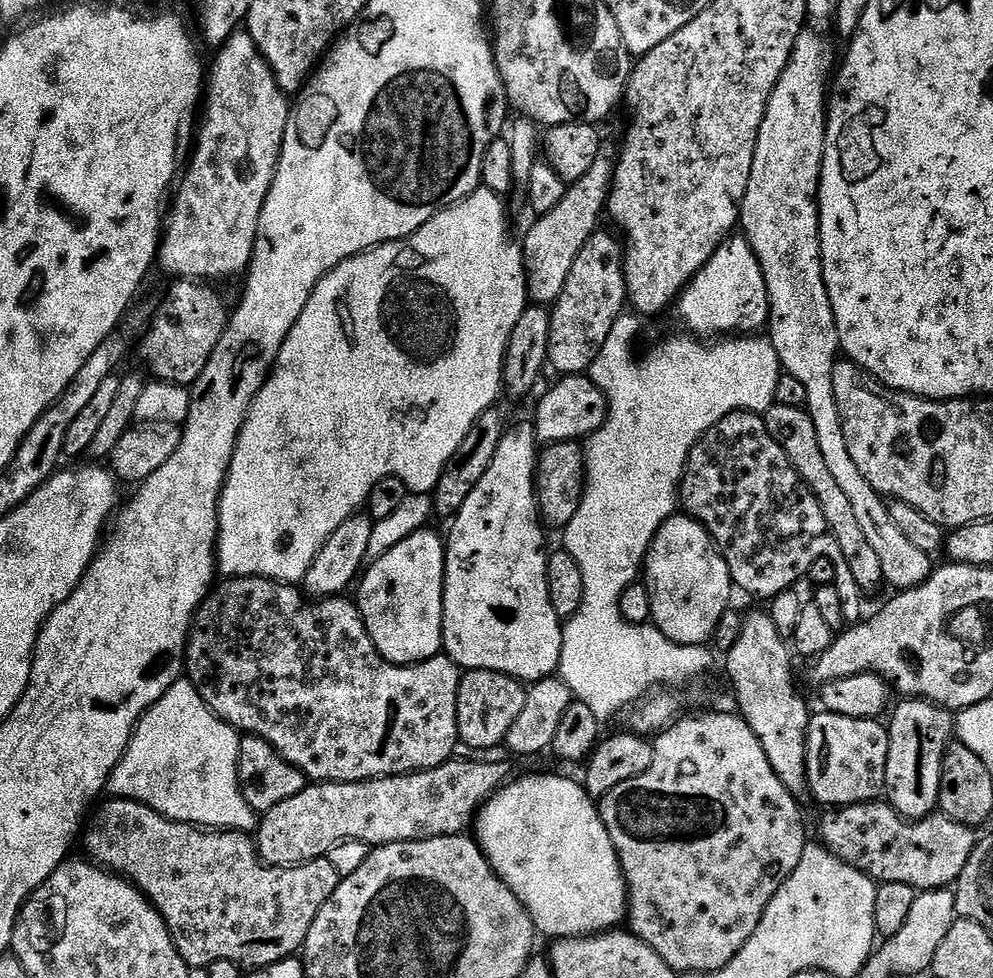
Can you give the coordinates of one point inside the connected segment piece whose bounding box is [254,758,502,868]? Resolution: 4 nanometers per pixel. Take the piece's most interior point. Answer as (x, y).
(441, 801)

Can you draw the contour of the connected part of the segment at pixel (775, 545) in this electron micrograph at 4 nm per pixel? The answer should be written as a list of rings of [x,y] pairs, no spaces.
[[[731,412],[726,418],[722,418],[715,426],[705,434],[700,441],[693,446],[688,455],[688,461],[684,465],[684,476],[680,479],[678,489],[678,504],[682,509],[683,515],[692,517],[704,529],[707,530],[712,543],[716,545],[716,551],[726,562],[726,566],[732,575],[732,583],[737,589],[749,592],[752,596],[761,596],[764,602],[771,601],[772,597],[789,591],[807,573],[809,566],[824,557],[831,557],[834,552],[834,541],[827,526],[826,520],[816,502],[815,497],[805,487],[804,481],[799,474],[792,468],[778,442],[770,437],[764,425],[763,415],[755,412]]]

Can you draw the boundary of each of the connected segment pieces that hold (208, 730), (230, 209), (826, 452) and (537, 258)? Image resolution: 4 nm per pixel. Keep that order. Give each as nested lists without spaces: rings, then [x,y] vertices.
[[[173,682],[166,694],[162,694],[162,698],[140,717],[132,729],[124,756],[106,781],[107,791],[113,797],[145,804],[159,816],[179,824],[191,824],[205,830],[251,833],[257,827],[258,816],[244,803],[244,793],[240,791],[240,780],[236,777],[240,741],[236,729],[219,720],[200,696],[180,696],[179,683]]]
[[[247,31],[233,32],[232,37],[220,45],[215,56],[216,61],[213,64],[211,61],[206,72],[206,95],[202,100],[204,121],[196,136],[196,149],[192,152],[188,173],[179,177],[178,187],[171,197],[166,227],[158,247],[159,267],[161,264],[172,278],[201,282],[217,282],[227,276],[236,276],[239,272],[241,275],[252,260],[256,222],[268,197],[268,187],[277,179],[276,167],[285,147],[286,122],[290,111],[289,101],[284,101],[287,100],[285,93],[277,87],[272,72]]]
[[[820,434],[817,435],[817,440],[818,450],[822,452],[822,462],[826,462],[826,470],[830,470],[830,478],[834,478],[838,490],[842,490],[842,494],[846,494],[846,499],[850,502],[850,510],[858,522],[858,530],[862,530],[862,538],[866,538],[870,550],[874,550],[874,554],[878,554],[878,562],[882,566],[884,575],[883,583],[885,585],[893,584],[893,589],[896,590],[916,588],[927,576],[932,575],[934,571],[933,557],[911,545],[892,525],[888,518],[885,497],[875,492],[870,486],[870,482],[866,482],[866,478],[862,478],[862,474],[854,466],[854,460],[850,458],[850,452],[846,450],[843,436]]]
[[[602,154],[582,174],[582,178],[571,181],[564,189],[564,197],[554,210],[545,216],[535,217],[522,239],[524,254],[524,272],[528,275],[528,299],[536,306],[551,306],[562,294],[562,286],[566,286],[566,278],[570,278],[570,266],[574,266],[574,258],[578,258],[578,250],[597,231],[606,204],[607,190],[611,183],[613,161]]]

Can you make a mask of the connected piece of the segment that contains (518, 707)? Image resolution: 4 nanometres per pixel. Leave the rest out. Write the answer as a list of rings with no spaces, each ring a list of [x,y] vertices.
[[[465,671],[461,675],[460,689],[456,694],[456,731],[459,743],[468,748],[492,748],[495,744],[501,745],[505,734],[514,724],[514,718],[518,718],[518,714],[522,712],[525,695],[525,685],[512,676],[503,676],[501,672]]]

